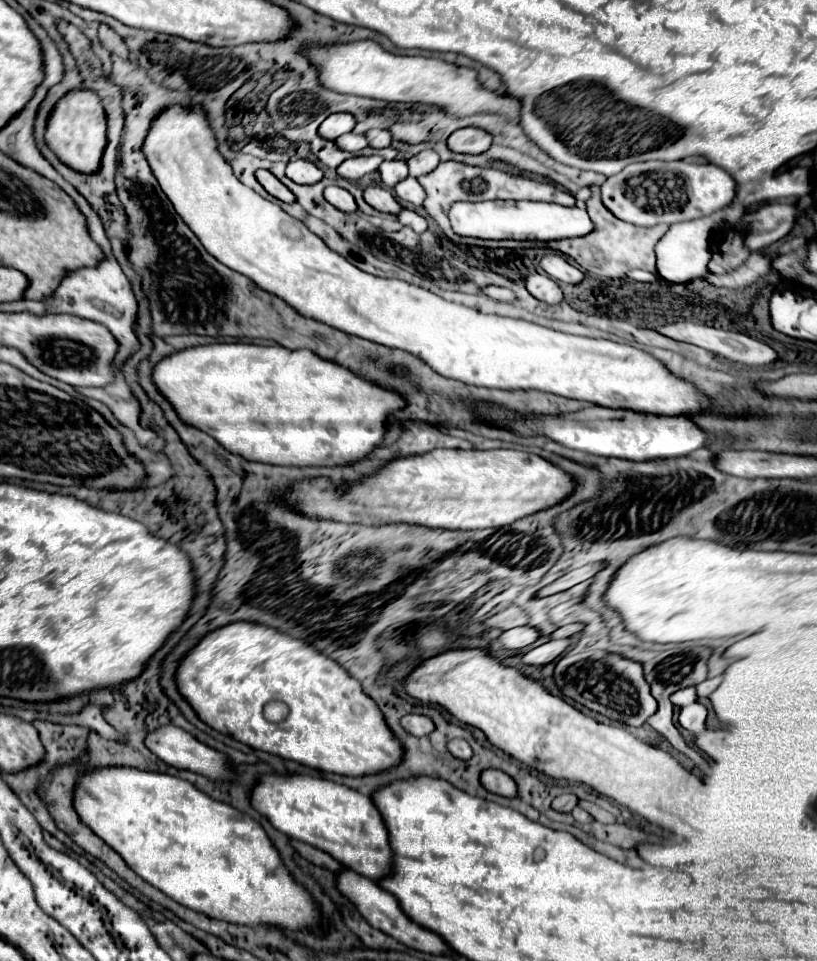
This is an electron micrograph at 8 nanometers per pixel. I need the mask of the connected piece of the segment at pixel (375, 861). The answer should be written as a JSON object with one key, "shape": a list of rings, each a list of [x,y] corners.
{"shape":[[[265,773],[251,789],[251,805],[267,817],[277,831],[329,853],[347,869],[369,879],[381,879],[391,869],[387,831],[379,811],[367,795],[329,779],[299,773]]]}

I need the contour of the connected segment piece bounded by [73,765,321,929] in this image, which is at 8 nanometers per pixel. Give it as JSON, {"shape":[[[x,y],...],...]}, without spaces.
{"shape":[[[95,767],[77,777],[73,807],[81,823],[117,851],[137,875],[181,905],[239,925],[269,923],[283,929],[301,929],[321,921],[317,905],[309,893],[291,879],[263,827],[231,805],[201,793],[189,781],[137,767]]]}

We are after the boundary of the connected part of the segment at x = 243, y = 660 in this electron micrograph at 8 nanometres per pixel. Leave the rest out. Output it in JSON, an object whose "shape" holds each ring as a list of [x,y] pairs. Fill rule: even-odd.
{"shape":[[[249,621],[223,625],[221,629],[205,635],[181,659],[175,681],[179,693],[187,699],[203,723],[253,749],[291,759],[319,771],[351,777],[383,771],[391,765],[397,765],[401,759],[401,743],[393,737],[381,711],[375,707],[375,701],[363,693],[357,679],[353,679],[337,661],[321,655],[307,641],[291,637],[279,629]],[[273,699],[283,701],[289,707],[289,715],[283,723],[271,723],[263,717],[263,705]]]}

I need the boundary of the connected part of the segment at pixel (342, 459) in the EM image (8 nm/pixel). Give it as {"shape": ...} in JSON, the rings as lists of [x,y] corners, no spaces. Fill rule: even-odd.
{"shape":[[[213,343],[213,345],[197,345],[197,347],[187,347],[181,351],[175,351],[167,357],[163,357],[155,367],[153,367],[153,383],[157,391],[173,405],[175,413],[183,423],[189,423],[191,427],[197,427],[217,439],[227,451],[233,451],[245,459],[253,461],[263,461],[271,465],[287,465],[287,467],[305,467],[305,465],[349,465],[359,459],[363,459],[385,435],[385,419],[393,409],[403,407],[403,399],[397,393],[385,391],[359,375],[351,375],[351,371],[345,371],[343,367],[337,367],[335,363],[329,363],[311,351],[289,351],[281,345],[243,345],[243,343]]]}

